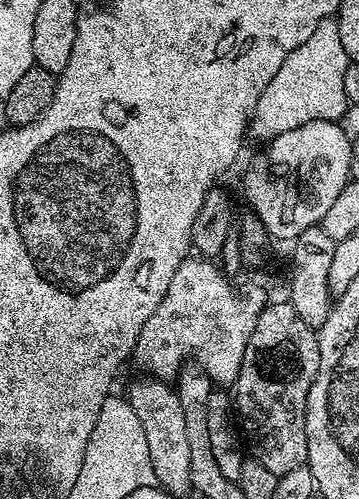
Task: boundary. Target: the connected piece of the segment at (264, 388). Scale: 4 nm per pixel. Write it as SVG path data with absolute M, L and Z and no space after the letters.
M289 301L274 303L271 307L270 304L263 306L262 312L258 314L256 329L248 341L246 361L242 365L240 383L241 387L243 386L242 395L246 398L246 431L250 434L250 443L248 439L249 454L256 461L260 461L260 465L264 465L264 469L269 469L273 475L279 476L284 473L292 473L292 469L300 469L301 467L307 466L308 433L306 432L306 406L308 405L308 389L312 385L312 381L318 372L318 358L320 358L320 339L316 334L315 328L304 325L304 321L300 321L300 313L296 313L296 309L291 305L291 303L289 303Z

